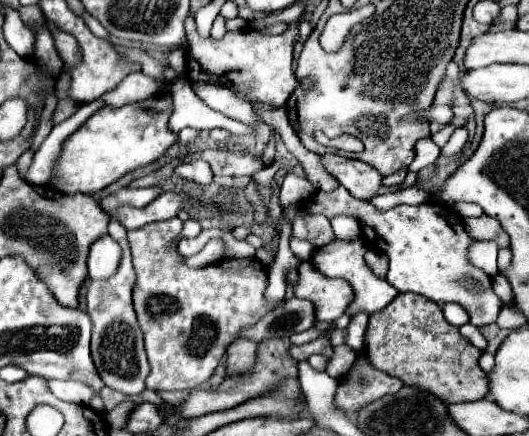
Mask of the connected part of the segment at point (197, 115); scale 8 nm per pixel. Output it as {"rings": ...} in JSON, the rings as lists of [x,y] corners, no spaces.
{"rings":[[[180,77],[174,83],[172,89],[172,97],[176,97],[172,115],[168,119],[168,129],[172,133],[178,133],[184,127],[194,127],[194,129],[214,129],[214,127],[222,127],[228,129],[234,135],[246,135],[252,133],[252,129],[240,121],[234,121],[214,109],[210,109],[208,105],[204,105],[190,89],[190,81],[186,77]]]}

